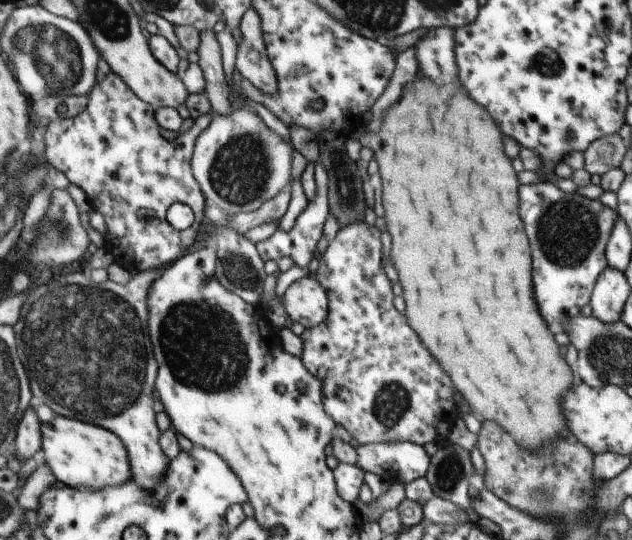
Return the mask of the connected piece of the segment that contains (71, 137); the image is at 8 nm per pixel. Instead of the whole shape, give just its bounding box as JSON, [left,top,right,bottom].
[45,71,213,274]

